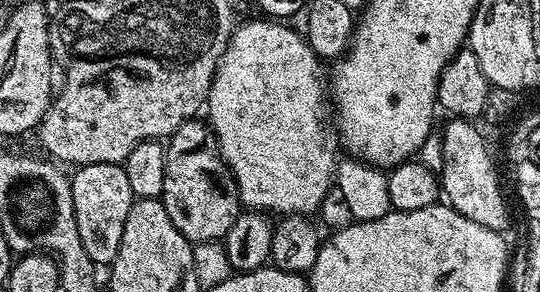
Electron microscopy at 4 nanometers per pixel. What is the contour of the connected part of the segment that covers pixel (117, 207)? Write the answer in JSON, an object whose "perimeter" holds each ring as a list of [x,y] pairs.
{"perimeter":[[[87,163],[76,168],[71,175],[71,193],[75,205],[75,225],[79,225],[79,241],[87,249],[87,257],[98,265],[112,265],[119,253],[119,241],[123,241],[123,225],[127,225],[127,213],[135,196],[131,193],[131,184],[127,181],[124,166],[119,163]]]}

